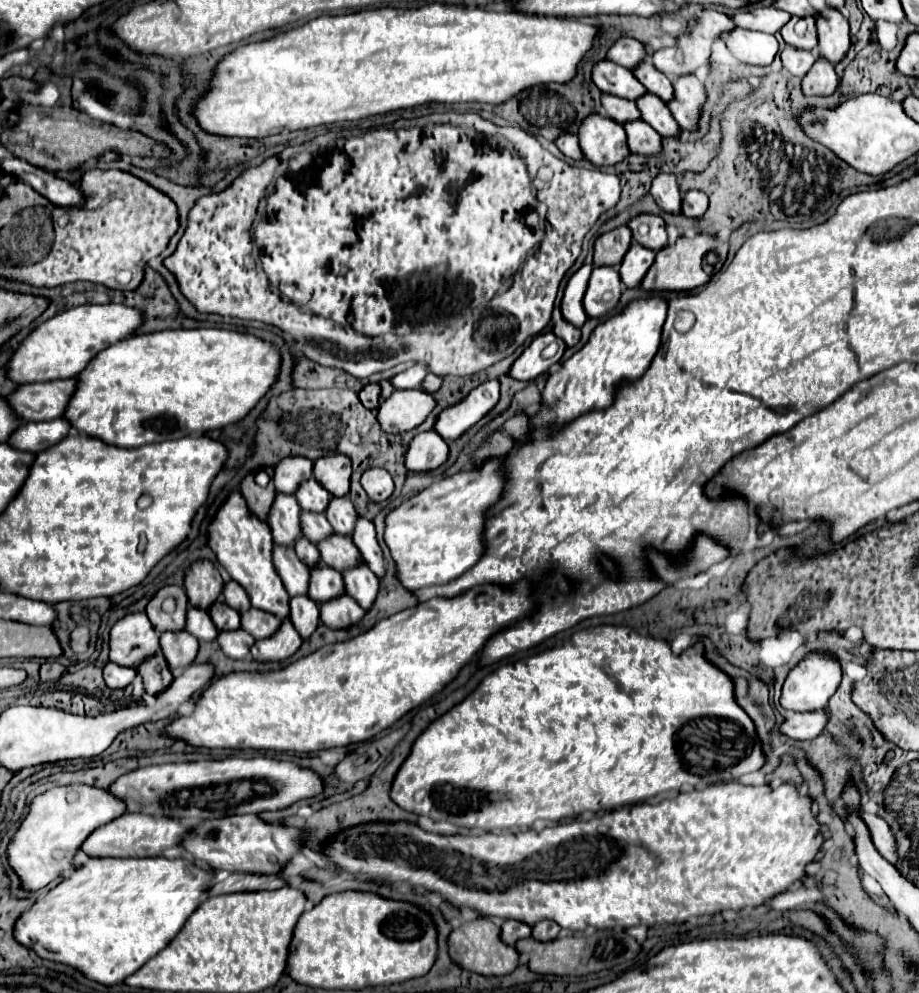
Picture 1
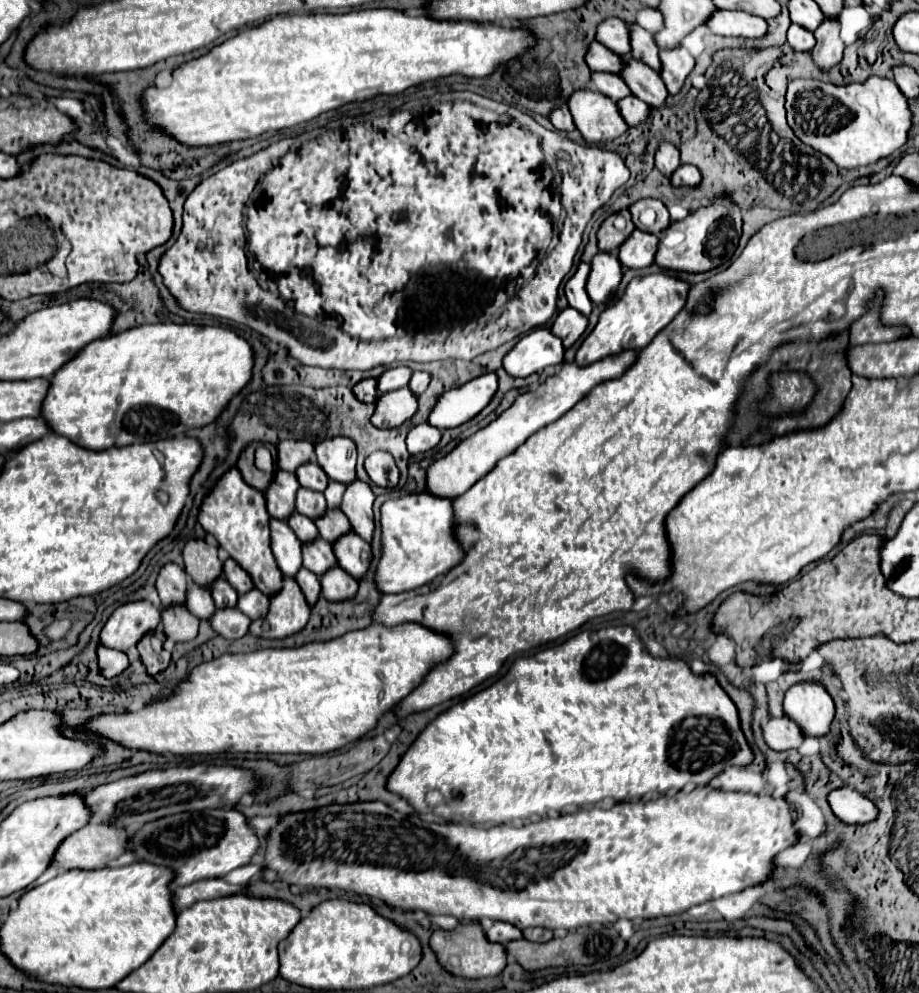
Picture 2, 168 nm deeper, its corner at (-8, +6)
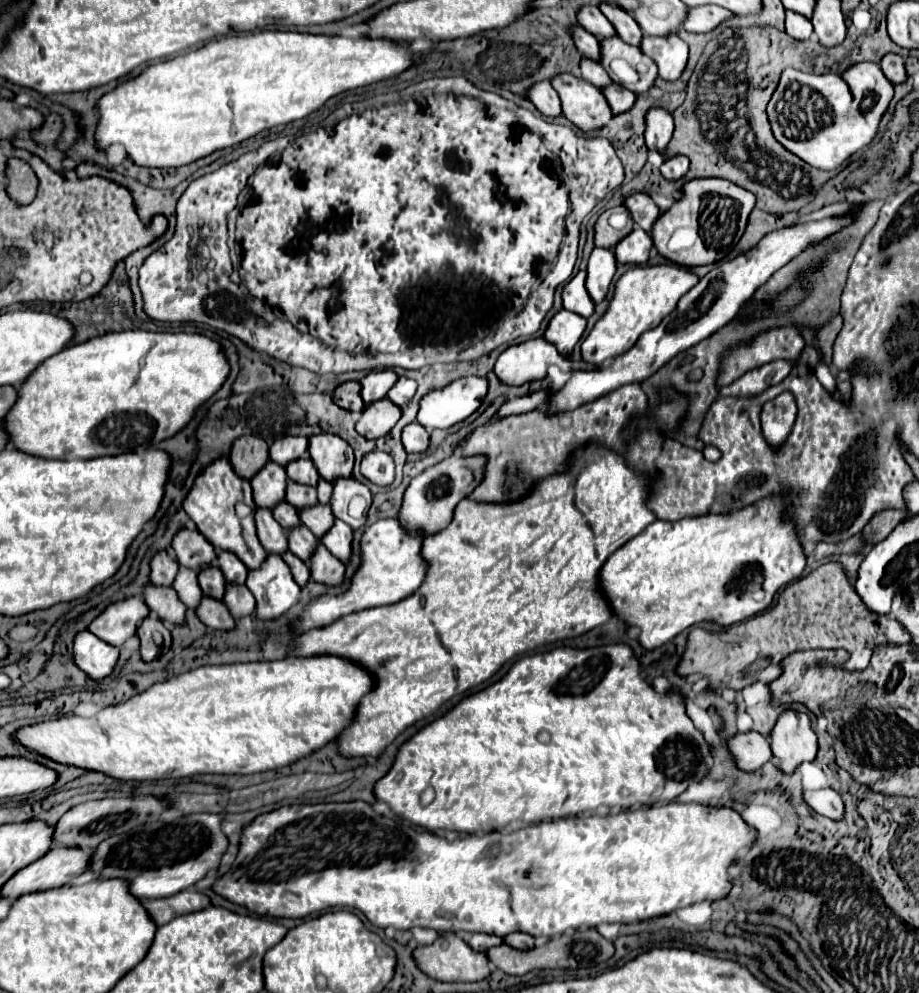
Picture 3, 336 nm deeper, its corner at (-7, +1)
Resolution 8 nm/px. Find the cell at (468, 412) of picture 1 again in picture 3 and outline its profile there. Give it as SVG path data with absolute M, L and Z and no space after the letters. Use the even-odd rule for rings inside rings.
M467 376L441 390L433 390L421 400L417 422L427 430L447 430L469 418L481 406L487 388L487 378Z

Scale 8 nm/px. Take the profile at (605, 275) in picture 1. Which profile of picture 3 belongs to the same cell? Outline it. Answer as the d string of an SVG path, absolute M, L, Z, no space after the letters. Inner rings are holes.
M595 248L591 252L589 268L587 268L587 290L593 302L603 302L615 274L615 266L617 262L611 250Z

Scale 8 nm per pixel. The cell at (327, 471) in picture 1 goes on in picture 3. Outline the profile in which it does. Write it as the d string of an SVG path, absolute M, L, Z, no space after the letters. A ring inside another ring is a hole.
M321 434L309 438L309 454L319 474L335 482L337 478L349 478L353 470L351 446L333 434Z

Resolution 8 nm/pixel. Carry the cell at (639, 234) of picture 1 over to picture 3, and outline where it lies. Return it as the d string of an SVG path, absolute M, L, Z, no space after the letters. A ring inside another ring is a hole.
M647 194L629 196L625 200L625 208L629 210L629 214L635 220L635 224L641 226L647 234L651 234L651 228L657 222L657 216L661 216L659 206Z

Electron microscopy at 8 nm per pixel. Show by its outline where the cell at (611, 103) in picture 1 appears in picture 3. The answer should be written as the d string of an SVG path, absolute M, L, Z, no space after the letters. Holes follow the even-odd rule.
M581 60L581 78L589 84L595 84L597 88L605 88L611 84L605 68L601 68L601 64L593 60Z

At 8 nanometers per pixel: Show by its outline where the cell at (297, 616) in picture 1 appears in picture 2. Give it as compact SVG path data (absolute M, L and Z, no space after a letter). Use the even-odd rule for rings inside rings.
M306 567L302 571L298 571L296 575L296 581L300 585L300 589L304 591L306 595L306 601L310 605L314 605L318 601L318 595L320 595L320 579L312 573L312 571L306 571Z

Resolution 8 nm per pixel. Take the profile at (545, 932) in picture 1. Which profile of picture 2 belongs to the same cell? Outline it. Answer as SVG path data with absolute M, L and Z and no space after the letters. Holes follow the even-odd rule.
M534 927L534 929L524 929L522 931L524 939L528 941L534 941L534 943L546 943L552 939L552 931L548 929L542 929L542 927Z

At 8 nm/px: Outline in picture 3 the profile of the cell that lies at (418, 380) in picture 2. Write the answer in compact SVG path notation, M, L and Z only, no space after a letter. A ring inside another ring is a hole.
M401 376L397 380L397 384L389 390L389 400L393 400L393 404L399 404L399 406L407 406L411 402L411 398L415 396L415 390L417 390L417 382L411 380L411 378L405 378Z

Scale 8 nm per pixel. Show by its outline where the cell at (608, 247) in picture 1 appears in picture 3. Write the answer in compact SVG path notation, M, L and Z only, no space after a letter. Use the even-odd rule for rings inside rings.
M607 210L599 216L597 224L595 224L595 246L599 248L613 248L619 240L623 240L631 230L633 230L633 222L629 220L627 226L623 230L615 230L609 226L609 216L613 214L615 210Z

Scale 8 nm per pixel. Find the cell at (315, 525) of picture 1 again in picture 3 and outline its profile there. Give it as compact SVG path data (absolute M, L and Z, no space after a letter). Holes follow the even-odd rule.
M289 480L289 488L287 488L285 500L289 504L293 504L297 510L303 510L303 508L309 508L309 506L319 504L317 492L315 492L313 486L301 486L301 484L293 482L293 480Z

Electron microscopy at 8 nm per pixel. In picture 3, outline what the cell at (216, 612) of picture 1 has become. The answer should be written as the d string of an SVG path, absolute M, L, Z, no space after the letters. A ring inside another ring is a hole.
M217 566L205 568L205 572L199 572L199 584L201 584L201 590L205 596L211 596L215 600L223 600L227 582L221 576L221 570Z

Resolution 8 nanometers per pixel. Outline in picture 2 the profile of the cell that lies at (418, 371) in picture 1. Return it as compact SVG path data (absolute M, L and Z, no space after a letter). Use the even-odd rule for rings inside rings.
M404 365L390 367L376 379L378 381L378 391L380 393L388 393L388 391L402 389L410 381L410 375L412 375L412 371L408 367L404 367Z

